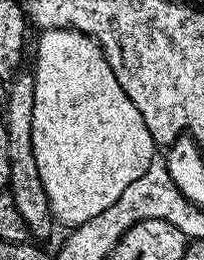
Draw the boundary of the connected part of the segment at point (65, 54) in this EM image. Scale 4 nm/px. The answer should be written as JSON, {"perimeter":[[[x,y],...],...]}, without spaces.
{"perimeter":[[[52,28],[41,33],[38,40],[38,57],[34,60],[32,71],[34,73],[34,105],[32,106],[32,150],[36,154],[36,166],[40,170],[40,182],[44,182],[44,190],[48,194],[50,203],[50,215],[59,225],[66,224],[67,229],[77,228],[78,225],[88,222],[88,218],[96,218],[96,214],[104,214],[124,189],[136,182],[144,170],[156,158],[156,145],[152,134],[148,134],[148,126],[144,126],[144,118],[140,118],[140,110],[132,106],[132,98],[124,94],[120,82],[116,82],[116,74],[112,66],[108,66],[105,56],[102,55],[102,47],[90,36],[82,32],[75,32],[72,28]]]}

